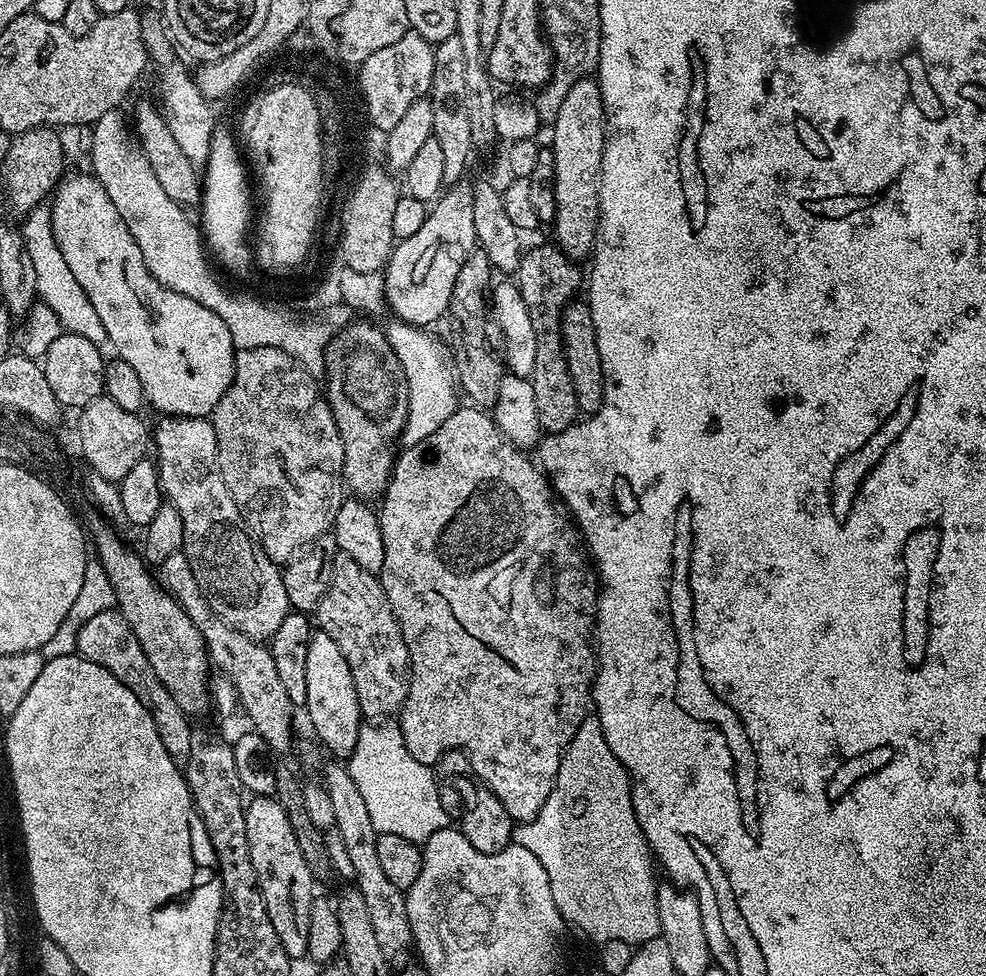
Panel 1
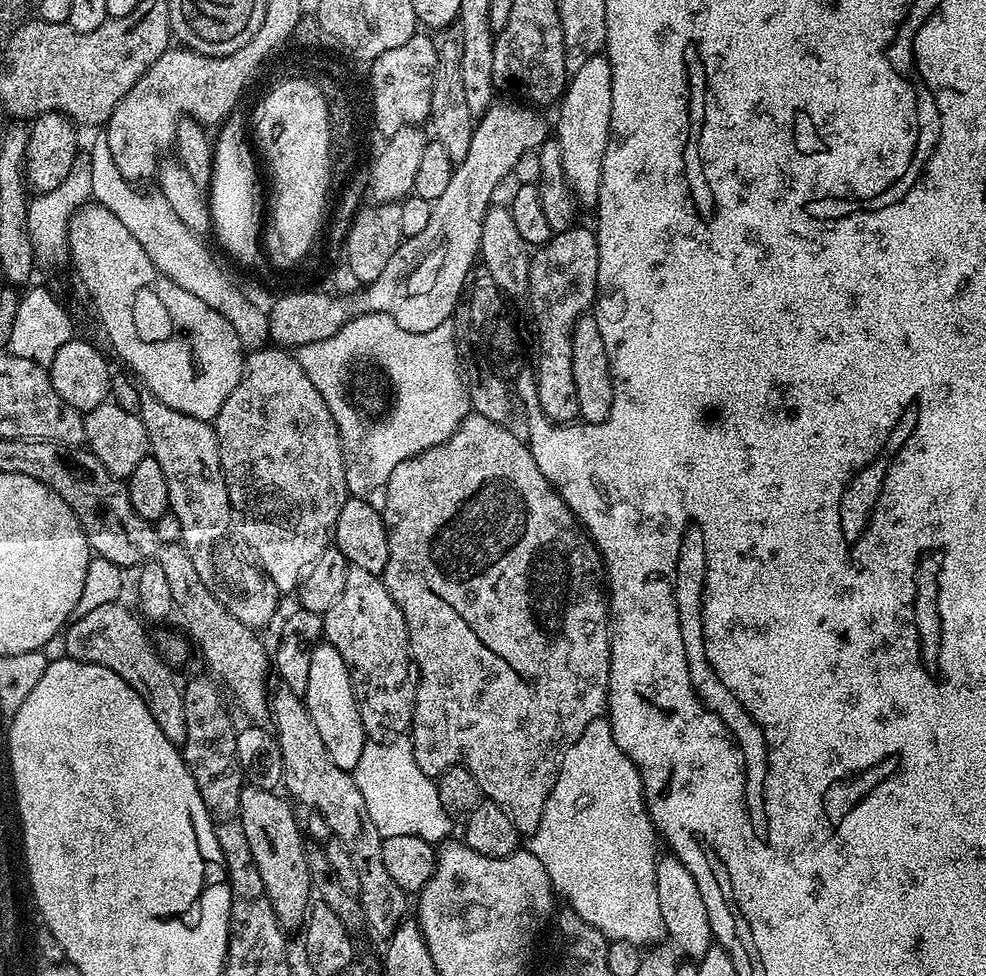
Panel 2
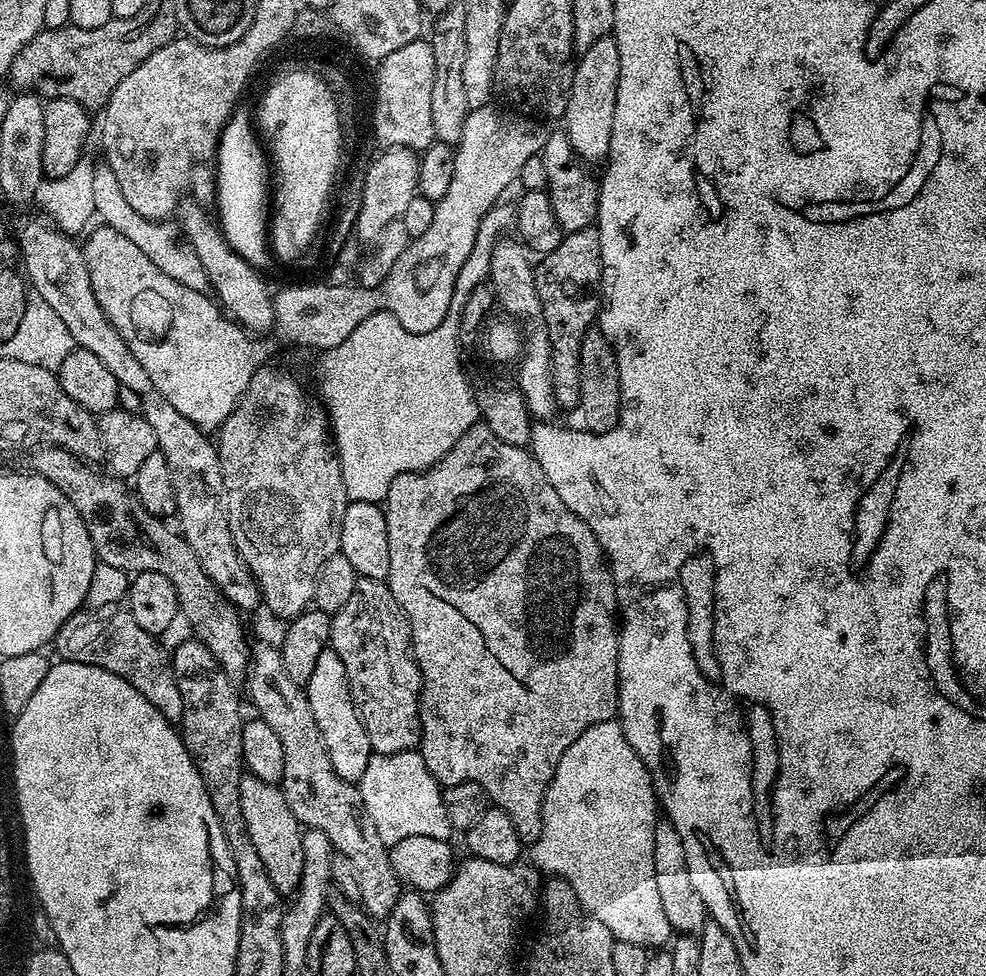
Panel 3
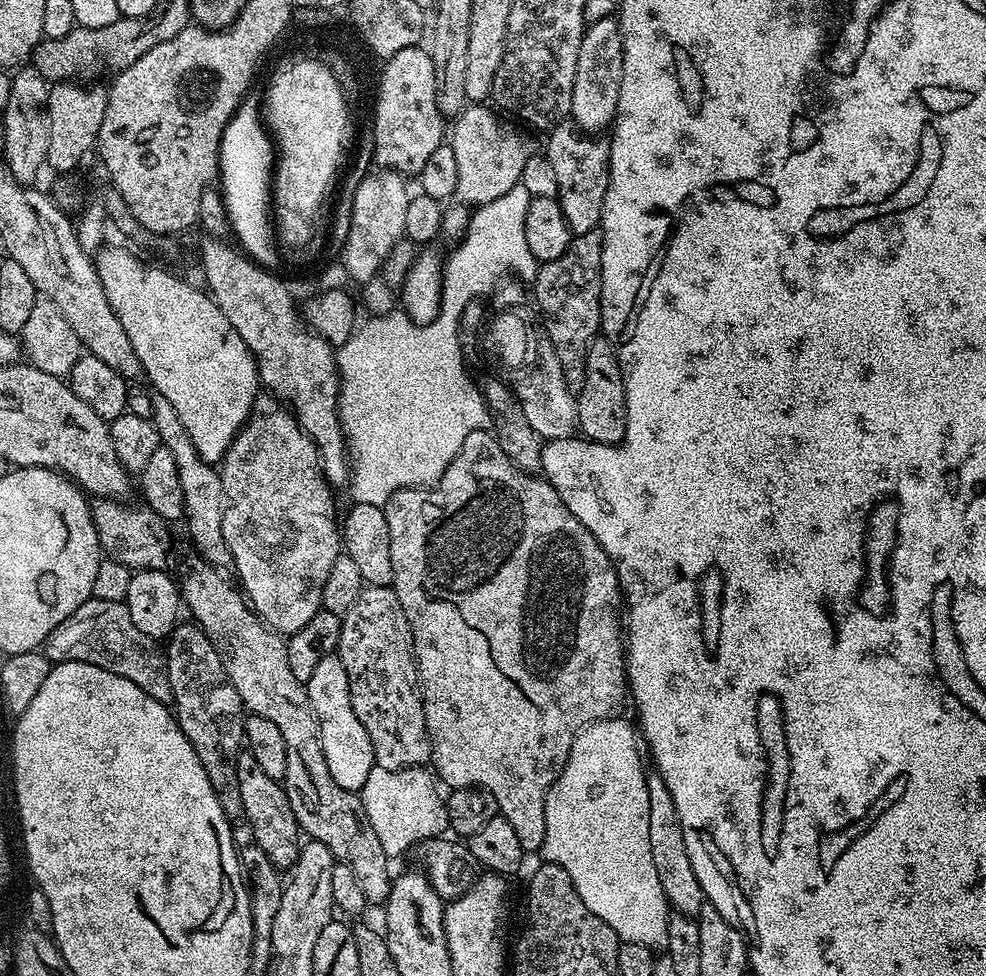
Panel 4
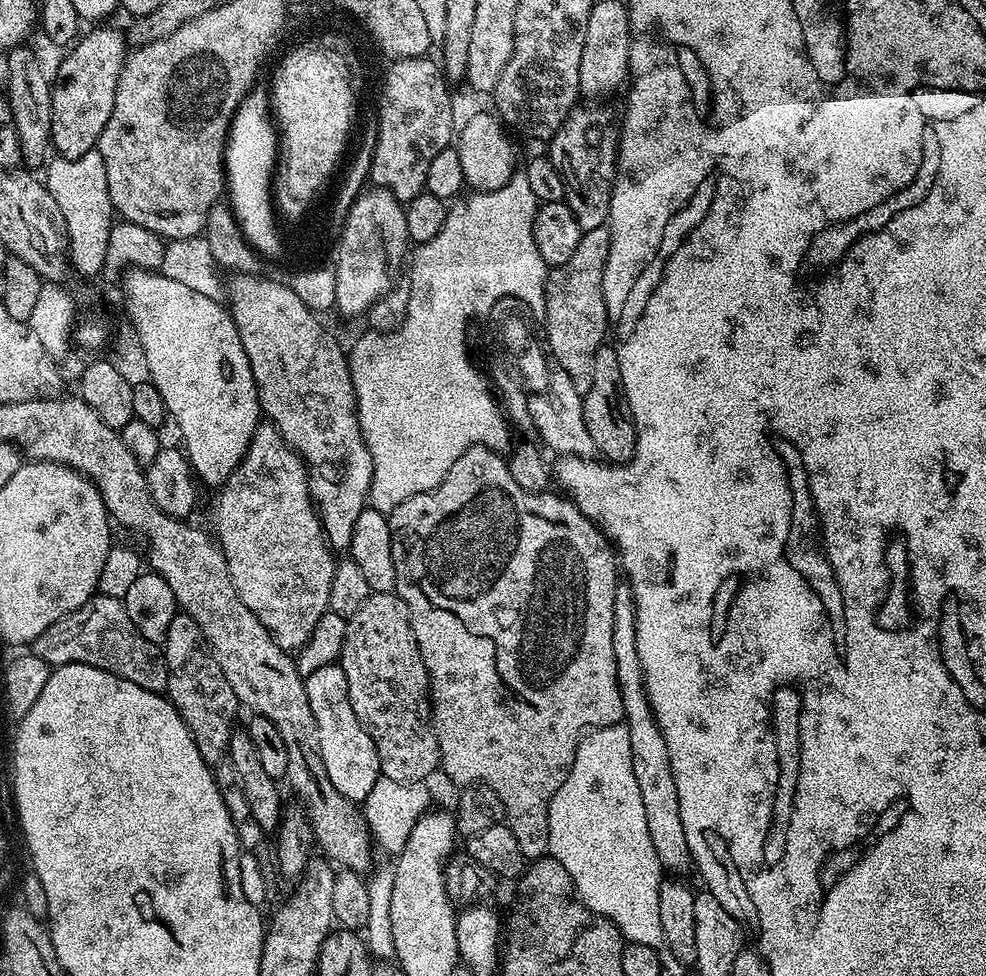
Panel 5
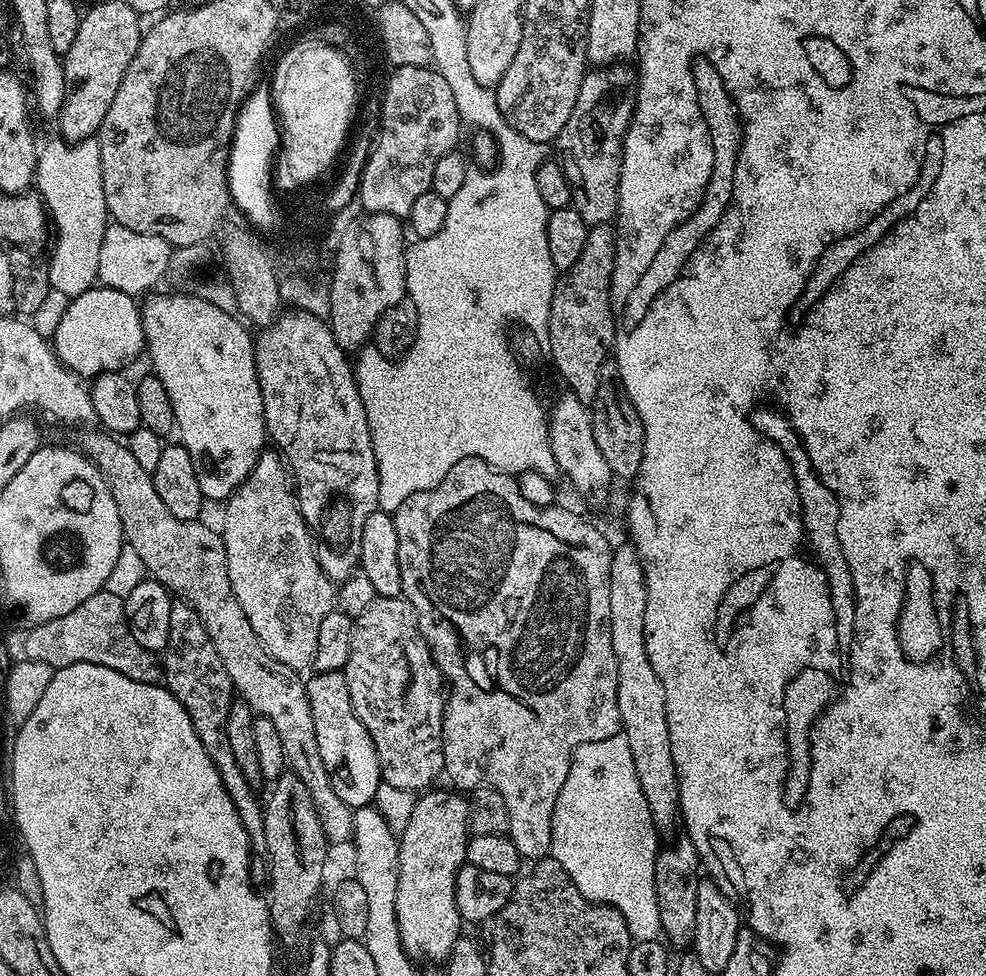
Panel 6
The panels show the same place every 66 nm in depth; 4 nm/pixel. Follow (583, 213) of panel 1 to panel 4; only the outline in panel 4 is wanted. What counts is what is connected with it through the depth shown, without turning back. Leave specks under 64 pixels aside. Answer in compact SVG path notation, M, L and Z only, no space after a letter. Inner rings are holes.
M607 16L591 21L585 27L582 46L578 50L578 70L574 78L571 119L577 128L589 134L600 134L615 121L618 94L622 86L622 34L619 19Z

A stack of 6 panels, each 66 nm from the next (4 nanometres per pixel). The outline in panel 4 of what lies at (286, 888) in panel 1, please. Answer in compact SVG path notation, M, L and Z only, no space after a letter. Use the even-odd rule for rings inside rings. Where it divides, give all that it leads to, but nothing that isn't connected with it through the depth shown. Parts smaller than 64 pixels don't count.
M247 750L241 751L240 757L236 759L236 769L238 786L242 790L244 820L252 831L251 843L262 846L266 858L270 858L276 868L291 869L300 853L302 833L300 824L294 818L294 810L290 810L290 798L286 798L283 783L265 774Z

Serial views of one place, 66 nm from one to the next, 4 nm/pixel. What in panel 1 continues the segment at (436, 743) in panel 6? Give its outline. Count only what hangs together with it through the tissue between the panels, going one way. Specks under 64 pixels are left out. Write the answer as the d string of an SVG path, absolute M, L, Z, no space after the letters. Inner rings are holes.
M340 558L330 575L332 584L315 610L315 623L319 631L330 634L330 638L338 642L338 650L346 657L346 666L350 666L354 678L361 717L368 722L387 721L399 713L408 693L408 651L400 627L380 581L373 573L362 570L358 562Z

